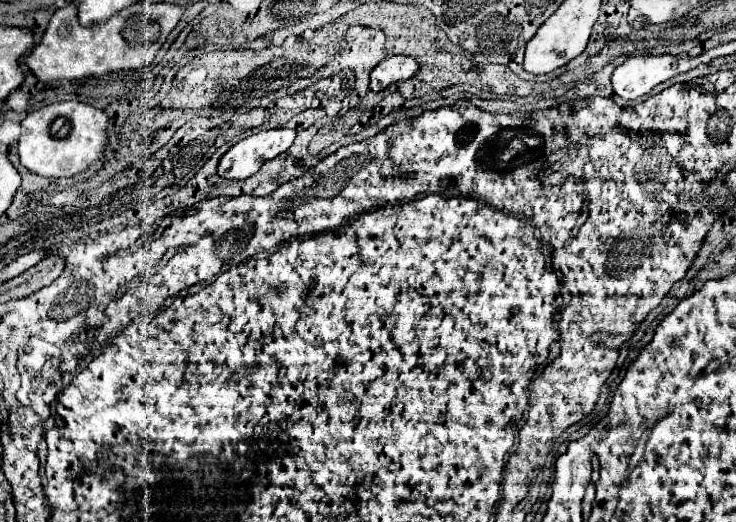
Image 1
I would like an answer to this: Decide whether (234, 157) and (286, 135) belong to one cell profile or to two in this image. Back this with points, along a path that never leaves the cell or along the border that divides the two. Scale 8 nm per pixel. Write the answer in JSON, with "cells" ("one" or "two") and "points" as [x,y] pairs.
{"cells":"one","points":[[276,135]]}

